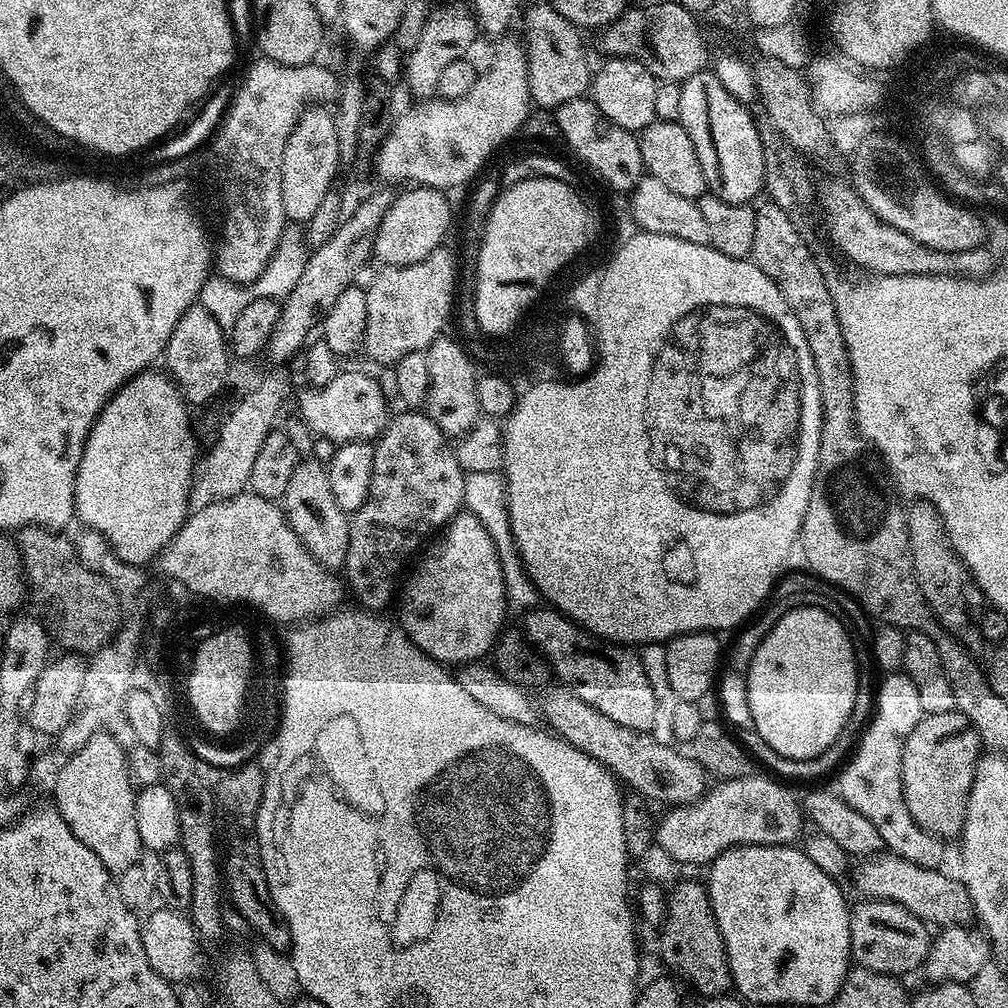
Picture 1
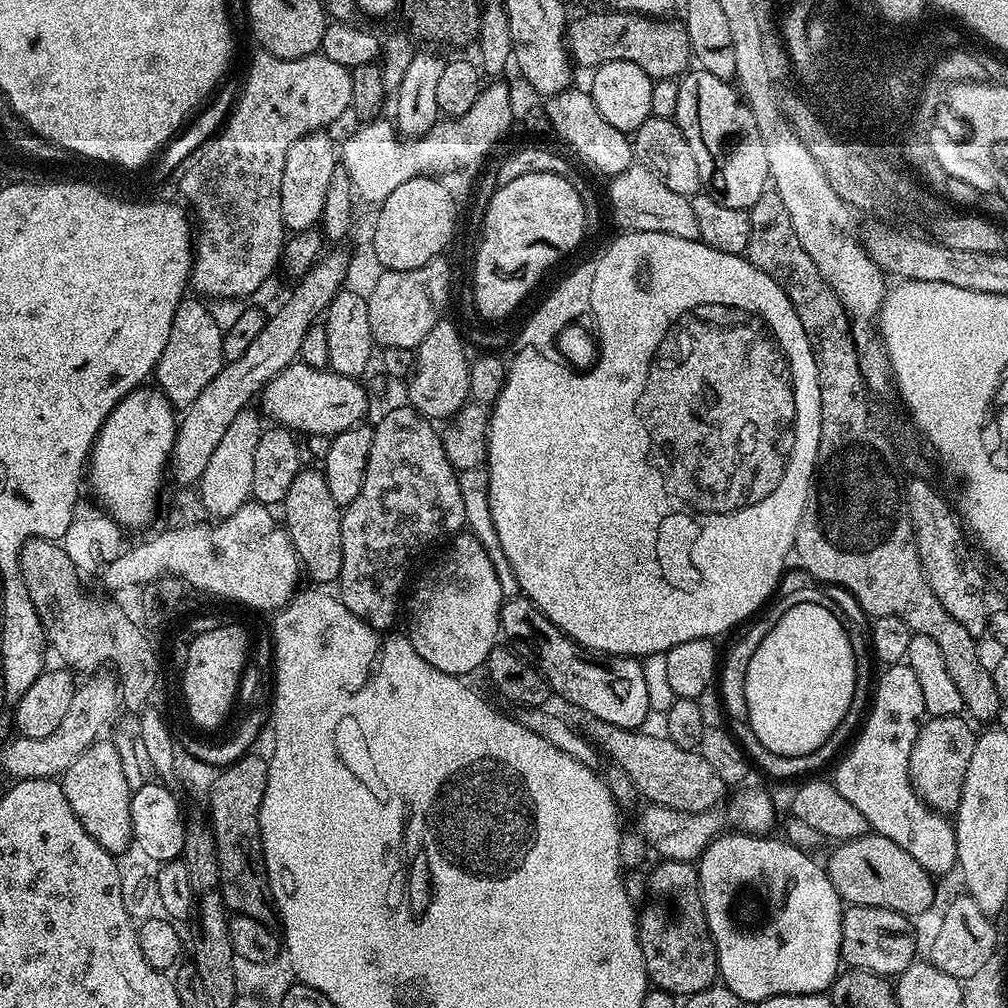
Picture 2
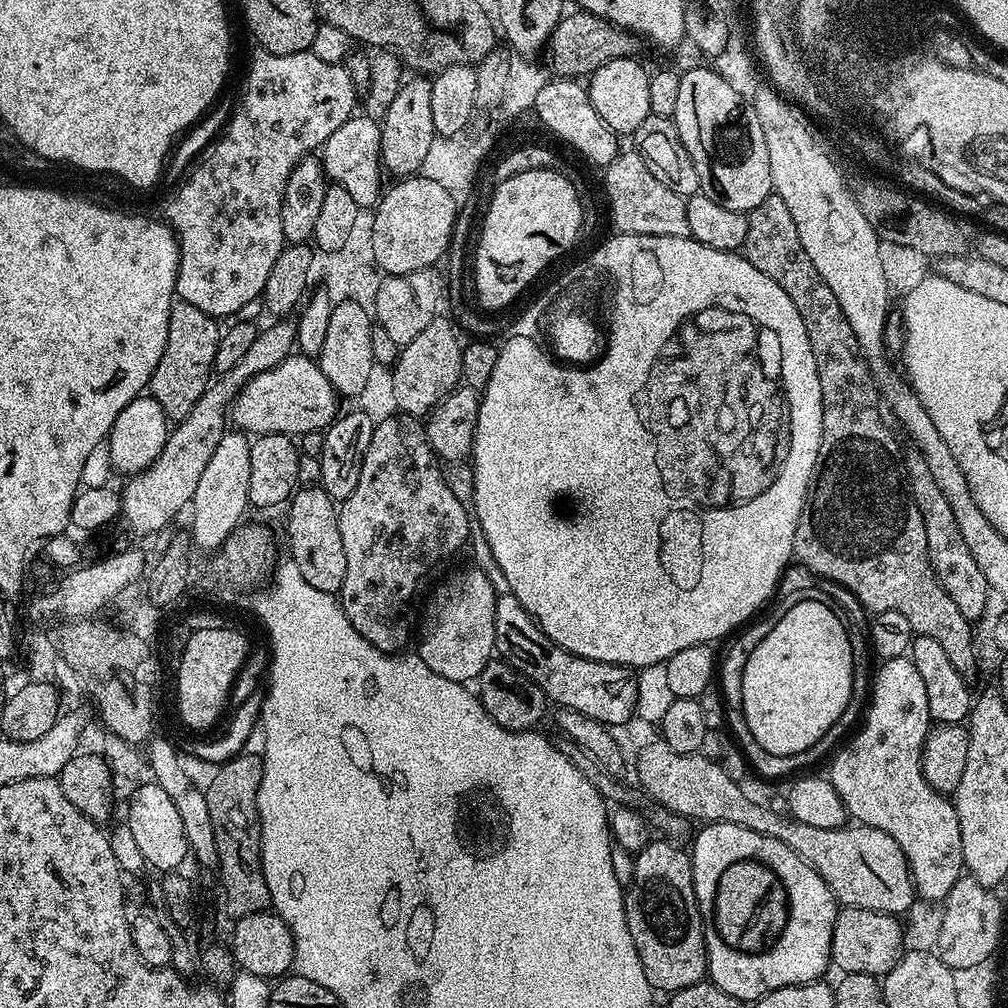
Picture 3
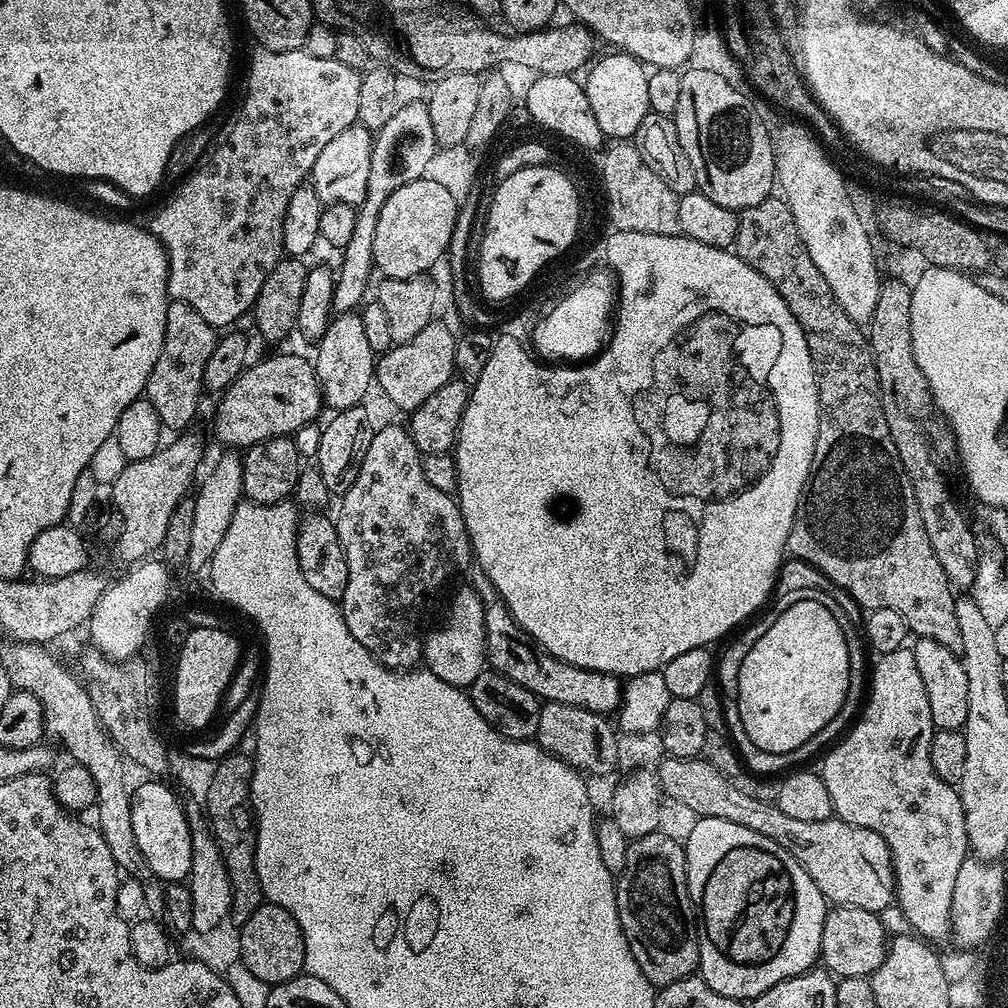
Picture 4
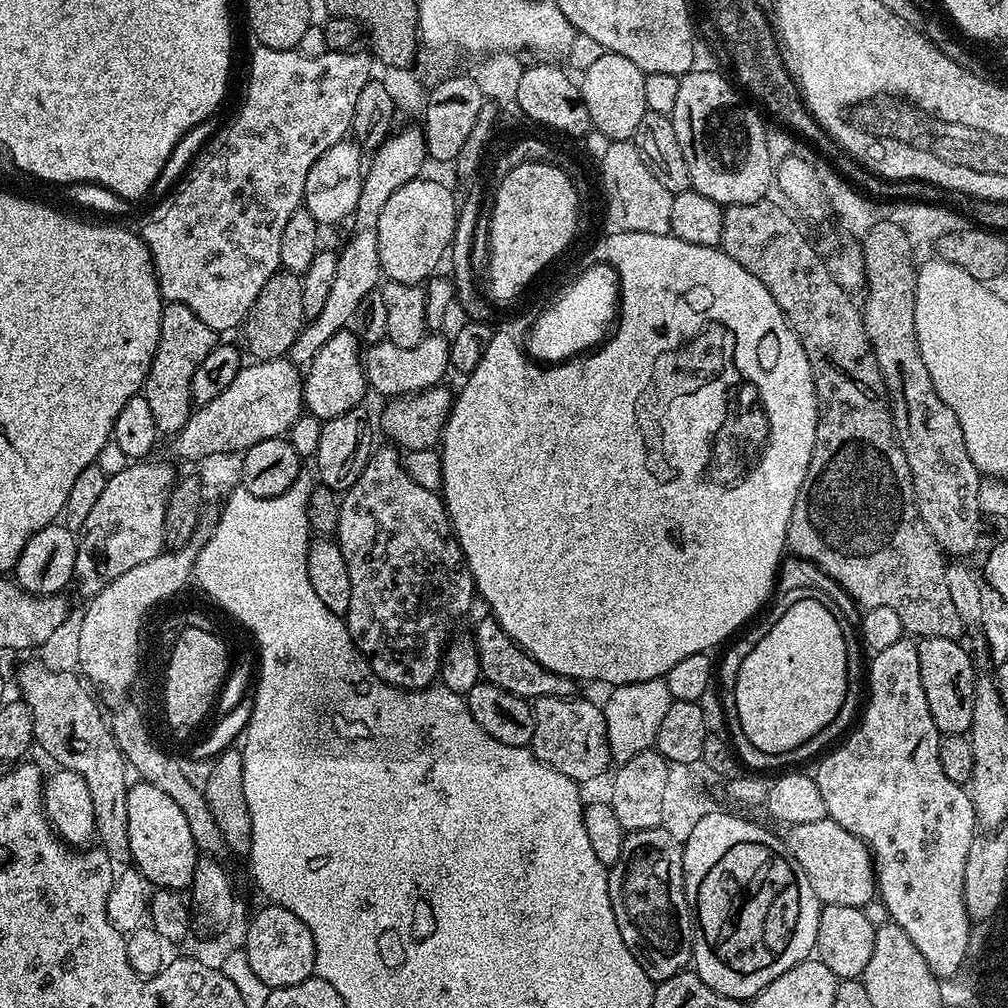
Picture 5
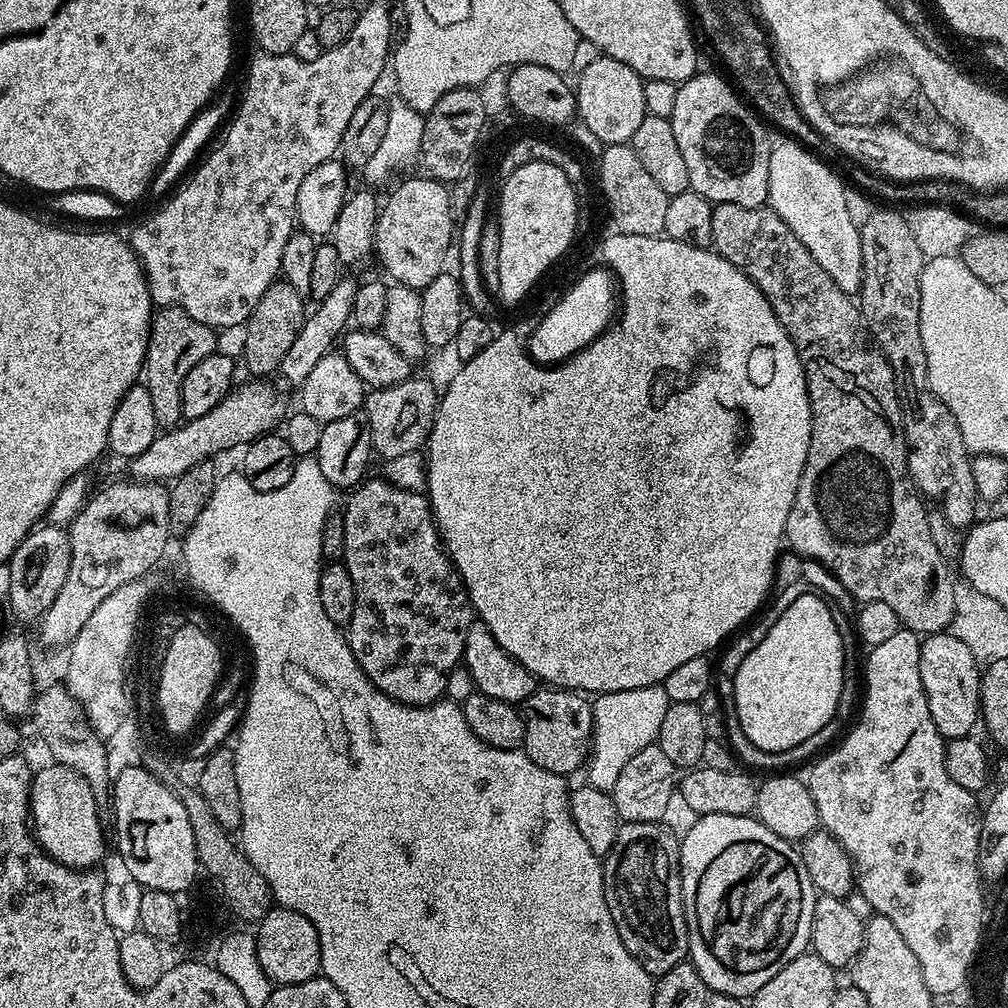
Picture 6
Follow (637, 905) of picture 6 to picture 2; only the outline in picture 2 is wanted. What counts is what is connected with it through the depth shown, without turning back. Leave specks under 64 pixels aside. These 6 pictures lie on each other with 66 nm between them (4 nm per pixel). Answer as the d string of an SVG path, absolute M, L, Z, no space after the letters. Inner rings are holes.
M661 859L658 864L652 873L647 873L647 900L645 908L638 912L642 958L648 979L657 989L687 998L713 987L720 971L700 897L700 873L691 863L682 861Z

